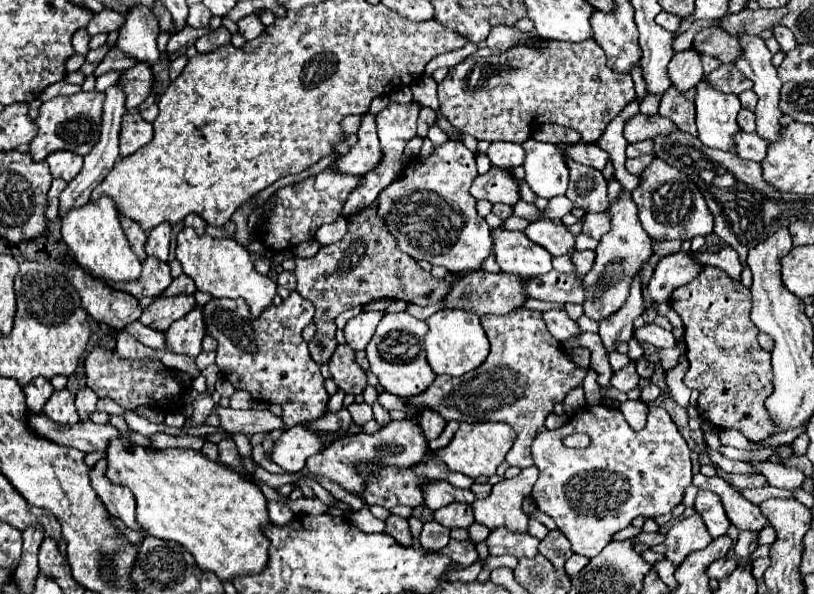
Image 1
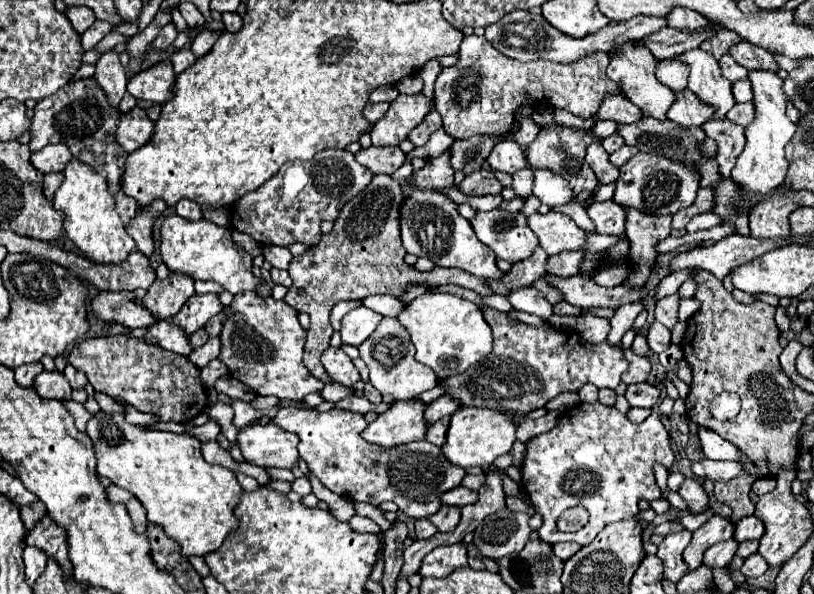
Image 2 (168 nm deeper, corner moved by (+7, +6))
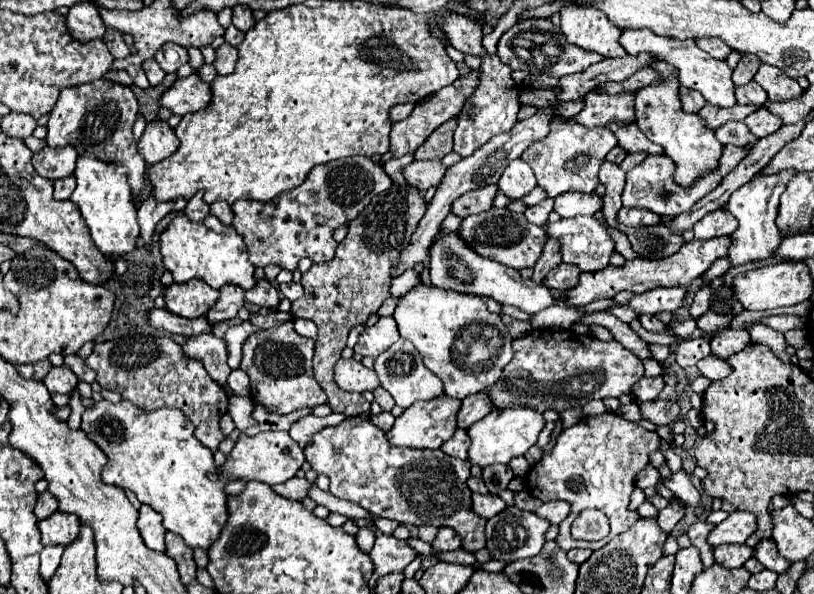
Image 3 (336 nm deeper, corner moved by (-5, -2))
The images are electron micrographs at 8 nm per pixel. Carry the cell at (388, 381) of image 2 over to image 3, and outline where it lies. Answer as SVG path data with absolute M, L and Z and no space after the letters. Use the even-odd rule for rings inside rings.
M400 338L396 344L392 344L386 352L382 352L376 362L374 362L374 370L380 378L380 386L394 398L396 406L400 408L408 408L418 400L432 400L440 394L444 394L442 390L442 382L436 374L432 374L424 362L422 356L418 354L418 350L414 348L414 344L410 344L408 340Z

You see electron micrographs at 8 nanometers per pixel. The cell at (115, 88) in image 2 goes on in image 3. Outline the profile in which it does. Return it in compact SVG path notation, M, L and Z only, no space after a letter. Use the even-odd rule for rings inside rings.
M108 28L102 40L106 42L106 46L114 58L126 58L130 54L130 50L122 38L122 32L118 32L116 28Z

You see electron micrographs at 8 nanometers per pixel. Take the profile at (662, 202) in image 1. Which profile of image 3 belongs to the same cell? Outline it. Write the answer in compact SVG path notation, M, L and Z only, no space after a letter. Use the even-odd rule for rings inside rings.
M732 144L724 146L724 152L722 152L718 168L714 172L710 172L708 176L702 176L702 180L698 180L692 188L680 188L678 184L674 184L674 180L672 180L674 162L668 156L650 154L642 164L638 164L636 168L632 168L626 174L626 188L624 188L624 194L622 194L622 202L624 202L624 206L646 208L646 210L652 210L652 212L656 212L660 216L664 216L664 214L678 216L682 212L688 212L692 208L692 204L696 204L702 196L706 196L712 188L716 188L720 184L720 180L748 156L750 148L752 146L746 146L746 148L738 148L738 146L732 146Z

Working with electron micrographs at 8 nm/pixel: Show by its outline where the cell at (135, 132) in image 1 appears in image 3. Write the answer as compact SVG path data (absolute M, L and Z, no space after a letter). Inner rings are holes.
M154 120L146 124L146 130L142 134L142 140L138 144L138 152L146 160L148 166L168 158L178 148L178 138L174 130L168 126L168 122Z

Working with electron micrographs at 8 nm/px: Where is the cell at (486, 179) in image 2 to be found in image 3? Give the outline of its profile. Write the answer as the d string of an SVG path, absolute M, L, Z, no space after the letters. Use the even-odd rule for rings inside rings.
M494 184L478 188L478 190L470 190L470 192L462 194L458 200L454 200L450 212L456 214L458 218L466 218L470 214L488 212L492 208L492 200L494 200L496 192L498 192L498 188Z

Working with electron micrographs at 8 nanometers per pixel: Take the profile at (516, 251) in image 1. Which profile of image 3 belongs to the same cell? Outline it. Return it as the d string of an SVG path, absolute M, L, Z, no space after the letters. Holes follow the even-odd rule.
M492 208L490 212L466 216L458 228L458 236L462 236L462 240L466 240L466 244L470 244L470 248L474 248L474 252L478 252L480 256L496 260L514 270L532 268L532 264L540 258L546 242L540 226L530 224L524 214L514 214L508 208Z

